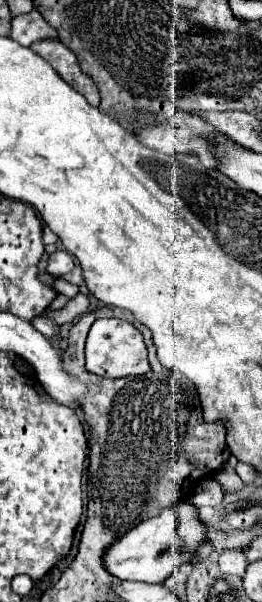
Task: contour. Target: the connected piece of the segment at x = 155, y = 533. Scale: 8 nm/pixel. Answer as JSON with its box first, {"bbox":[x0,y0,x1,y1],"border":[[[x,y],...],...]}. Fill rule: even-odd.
{"bbox":[103,499,205,583],"border":[[[185,499],[175,509],[165,509],[159,517],[143,521],[139,527],[127,531],[123,537],[115,539],[105,549],[103,565],[109,573],[121,581],[143,581],[143,583],[163,583],[177,565],[193,557],[197,545],[205,541],[205,527],[197,517],[197,507]]]}

